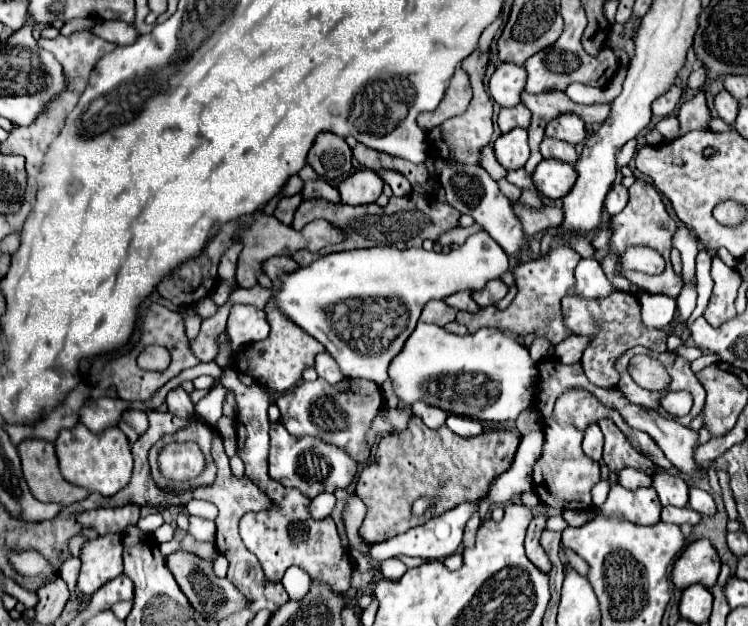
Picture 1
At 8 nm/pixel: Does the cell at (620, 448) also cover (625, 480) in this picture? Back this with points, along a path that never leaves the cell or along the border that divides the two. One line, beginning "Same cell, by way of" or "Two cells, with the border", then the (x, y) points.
Two cells, with the border (618, 473), (623, 468), (631, 467), (642, 470), (645, 474), (652, 477)

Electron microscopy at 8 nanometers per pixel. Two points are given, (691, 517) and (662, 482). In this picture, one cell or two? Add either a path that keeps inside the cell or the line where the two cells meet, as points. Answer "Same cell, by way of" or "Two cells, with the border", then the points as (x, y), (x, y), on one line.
Two cells, with the border (662, 507), (674, 506), (677, 508), (684, 508), (688, 505)

